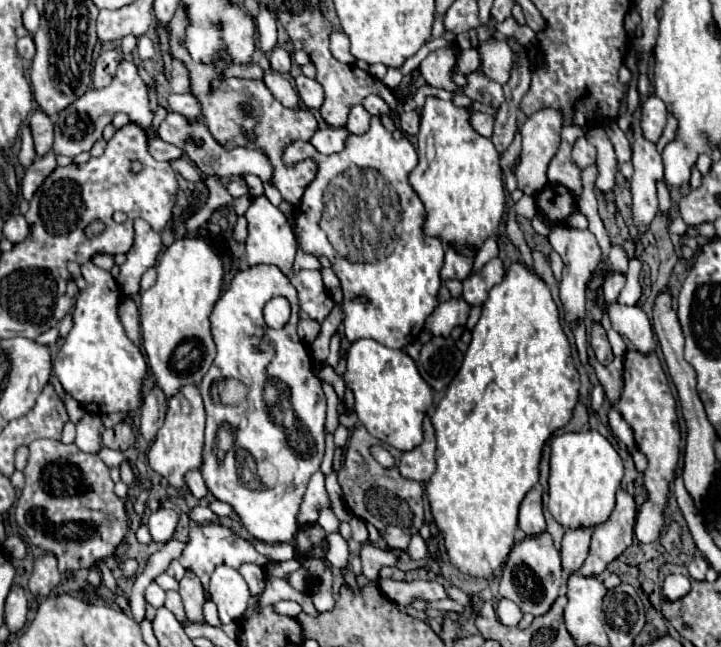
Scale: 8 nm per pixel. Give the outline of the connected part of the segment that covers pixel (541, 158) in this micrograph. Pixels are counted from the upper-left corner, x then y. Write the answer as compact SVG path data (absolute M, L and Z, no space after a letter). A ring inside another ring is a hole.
M543 108L537 110L535 114L531 114L523 126L521 126L521 134L523 134L523 150L521 150L521 164L515 168L515 178L519 188L533 196L539 190L545 188L547 184L547 166L551 162L551 158L555 156L555 152L559 150L561 144L561 130L563 130L563 114L561 110L555 108Z

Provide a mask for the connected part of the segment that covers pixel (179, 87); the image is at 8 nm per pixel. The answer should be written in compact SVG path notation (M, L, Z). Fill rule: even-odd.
M173 60L173 80L171 80L171 90L175 94L189 94L191 92L191 82L189 82L189 70L185 66L185 78L183 78L183 64L179 60Z

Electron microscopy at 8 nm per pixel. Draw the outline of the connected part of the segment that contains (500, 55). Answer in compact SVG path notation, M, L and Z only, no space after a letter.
M487 40L479 46L481 54L481 66L485 70L485 76L501 86L507 84L507 78L513 70L513 52L507 44L507 40Z

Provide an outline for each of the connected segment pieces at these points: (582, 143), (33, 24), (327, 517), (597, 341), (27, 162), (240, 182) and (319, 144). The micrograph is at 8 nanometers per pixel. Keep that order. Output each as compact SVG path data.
M585 136L579 138L579 140L575 142L575 146L573 146L573 160L575 160L575 164L583 170L583 168L595 164L595 158L597 158L595 146L589 144Z
M31 2L29 6L27 6L27 10L23 12L23 26L33 34L37 28L39 28L40 24L40 14L35 10L35 4Z
M330 508L320 511L319 520L317 523L327 532L338 532L340 521Z
M593 322L593 328L591 328L591 348L595 352L595 358L607 366L613 362L613 352L611 352L611 344L607 340L607 334L603 330L603 326L599 322Z
M25 126L21 130L21 152L19 152L19 162L23 168L29 168L35 160L35 148L33 148L33 138L31 138L31 130L29 126Z
M233 178L233 180L229 180L229 182L227 182L227 190L229 190L229 194L231 194L233 198L239 198L239 196L249 194L249 188L247 188L247 184L245 184L243 178Z
M325 128L325 130L317 130L315 136L311 138L311 144L321 152L321 154L333 154L343 150L345 140L349 138L349 130L347 128Z

